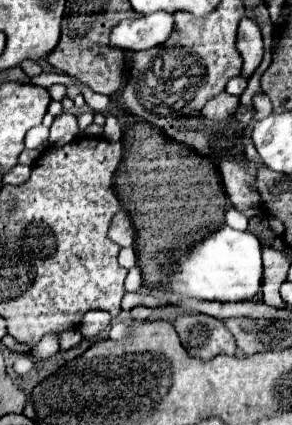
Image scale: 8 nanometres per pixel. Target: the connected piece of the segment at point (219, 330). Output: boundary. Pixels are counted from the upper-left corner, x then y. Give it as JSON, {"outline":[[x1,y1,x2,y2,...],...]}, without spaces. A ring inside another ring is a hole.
{"outline":[[180,315,174,321,182,347,202,361,210,361,216,355,234,355,236,341,226,325,210,315]]}

